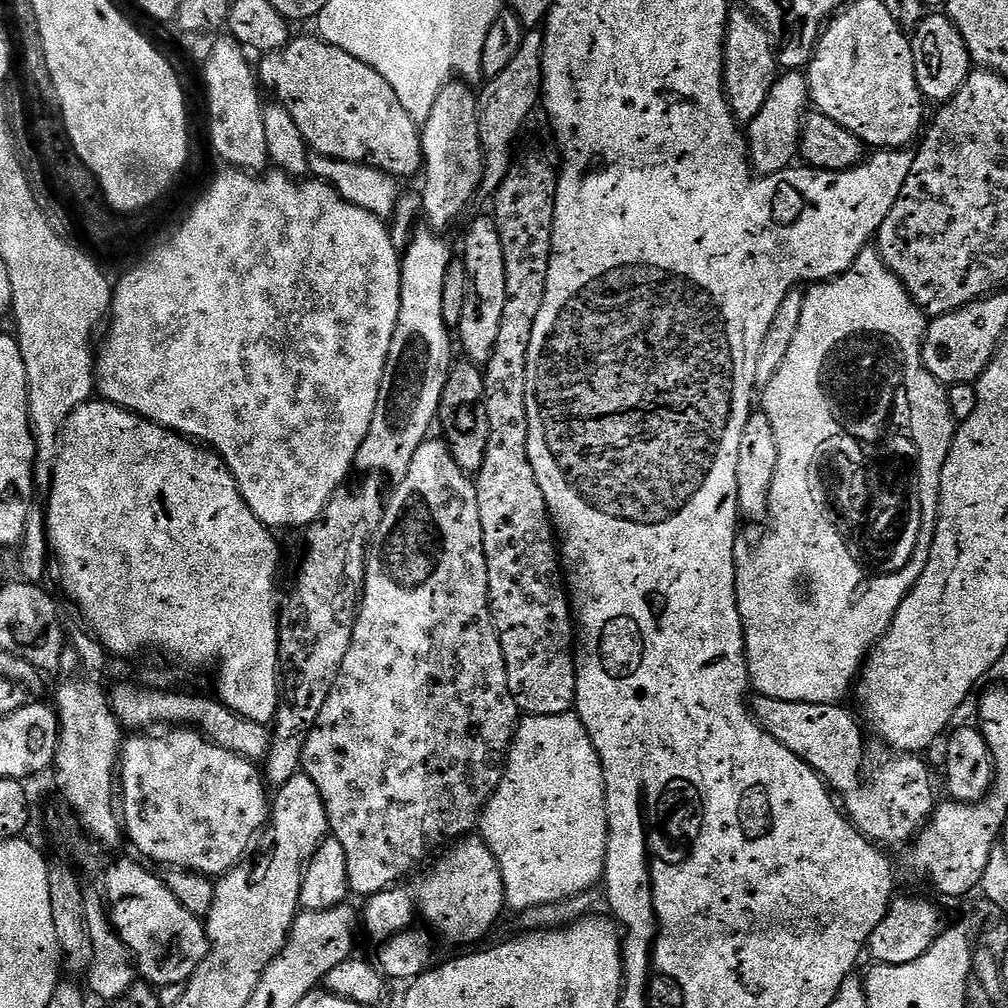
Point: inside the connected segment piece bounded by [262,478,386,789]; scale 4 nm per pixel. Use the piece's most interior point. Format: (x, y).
(316, 627)

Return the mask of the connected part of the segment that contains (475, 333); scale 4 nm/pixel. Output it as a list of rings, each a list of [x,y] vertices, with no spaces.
[[[491,215],[480,216],[464,232],[464,253],[466,266],[466,303],[462,305],[462,322],[458,329],[458,344],[464,347],[463,355],[474,364],[487,364],[498,340],[498,326],[502,324],[502,309],[506,306],[506,258],[502,258],[502,238],[498,238],[498,226]]]

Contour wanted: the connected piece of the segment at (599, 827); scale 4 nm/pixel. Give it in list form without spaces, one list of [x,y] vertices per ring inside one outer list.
[[[575,714],[567,716],[524,716],[517,723],[516,734],[512,738],[512,745],[506,753],[506,763],[503,767],[504,777],[494,794],[488,799],[487,806],[480,814],[478,832],[486,842],[486,846],[494,854],[500,867],[502,882],[504,883],[504,899],[509,909],[517,908],[524,912],[527,908],[540,908],[543,904],[556,904],[559,900],[568,900],[571,896],[580,896],[587,888],[601,883],[604,874],[604,859],[608,849],[608,815],[606,814],[606,790],[604,789],[604,775],[598,754],[594,750],[594,742],[590,742],[590,734],[586,734],[586,726],[582,726],[580,717]]]

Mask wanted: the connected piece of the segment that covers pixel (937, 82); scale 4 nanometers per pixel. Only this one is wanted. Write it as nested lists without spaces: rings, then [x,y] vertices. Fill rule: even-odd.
[[[925,15],[924,19],[916,25],[910,36],[912,53],[914,54],[914,70],[916,81],[920,87],[920,94],[925,101],[943,102],[954,98],[958,90],[966,82],[969,72],[973,71],[974,65],[971,56],[968,55],[968,47],[958,34],[954,22],[947,15]]]

